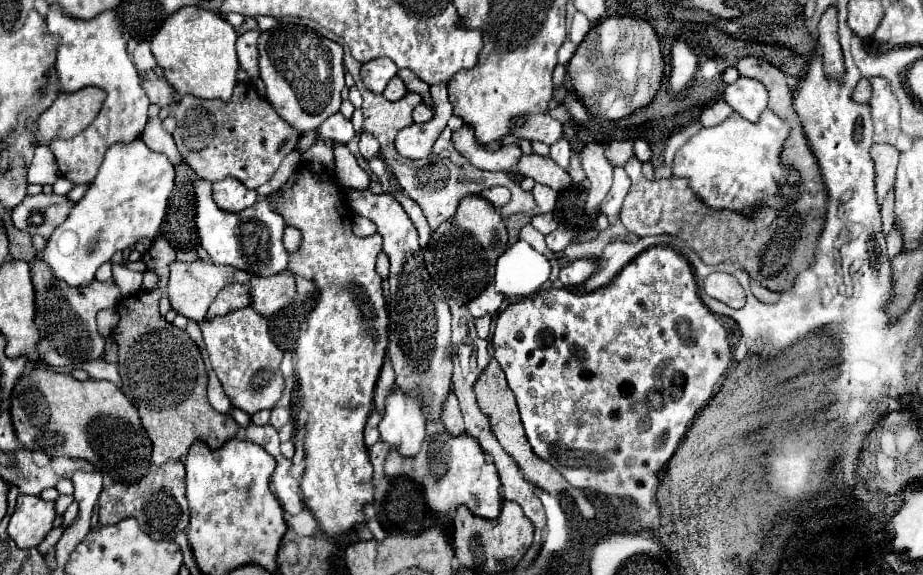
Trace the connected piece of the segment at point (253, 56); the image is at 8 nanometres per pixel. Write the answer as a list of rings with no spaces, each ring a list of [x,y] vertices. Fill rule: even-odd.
[[[251,30],[251,32],[245,32],[239,36],[237,40],[237,56],[239,56],[239,62],[241,62],[241,68],[245,68],[253,78],[257,78],[257,58],[259,58],[259,52],[255,50],[255,40],[259,38],[259,30]]]

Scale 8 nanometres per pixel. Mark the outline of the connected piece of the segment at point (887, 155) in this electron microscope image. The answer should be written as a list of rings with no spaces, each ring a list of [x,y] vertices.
[[[875,144],[871,146],[871,160],[875,164],[875,192],[881,208],[887,192],[895,186],[895,168],[897,168],[899,152],[891,146]]]

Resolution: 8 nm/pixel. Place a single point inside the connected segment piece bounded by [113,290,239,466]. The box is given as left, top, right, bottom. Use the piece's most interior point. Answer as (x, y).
(163, 374)

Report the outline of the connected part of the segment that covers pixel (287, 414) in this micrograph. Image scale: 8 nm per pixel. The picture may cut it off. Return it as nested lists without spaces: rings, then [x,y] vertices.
[[[273,408],[273,410],[271,410],[271,420],[269,420],[269,424],[271,424],[273,428],[281,430],[287,422],[291,422],[291,410],[287,410],[287,408]]]

